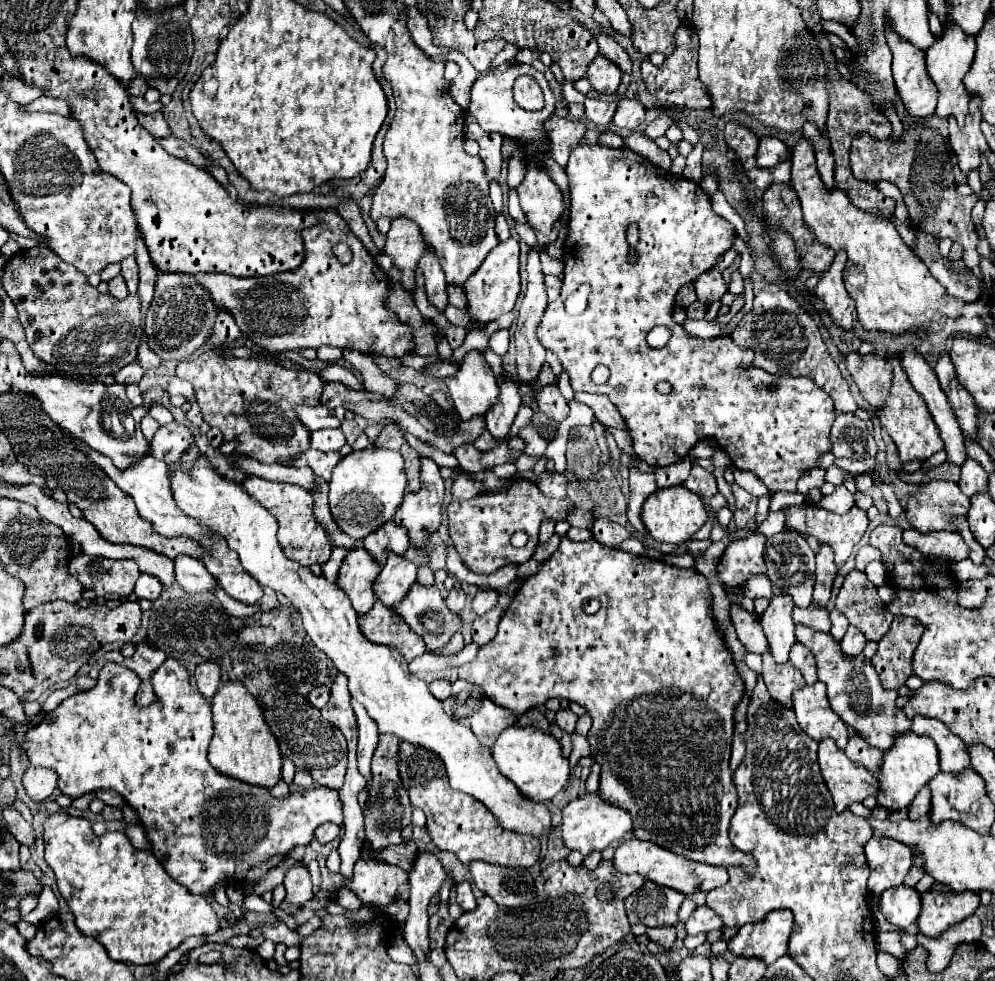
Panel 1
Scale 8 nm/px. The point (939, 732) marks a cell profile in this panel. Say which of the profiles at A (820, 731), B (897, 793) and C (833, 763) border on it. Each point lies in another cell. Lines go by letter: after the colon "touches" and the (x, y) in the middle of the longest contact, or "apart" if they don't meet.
A: apart
B: touches (934, 744)
C: apart

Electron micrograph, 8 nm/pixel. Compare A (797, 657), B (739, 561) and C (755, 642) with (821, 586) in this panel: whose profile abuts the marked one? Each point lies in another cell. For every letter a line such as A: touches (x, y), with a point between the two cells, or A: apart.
A: apart
B: apart
C: apart

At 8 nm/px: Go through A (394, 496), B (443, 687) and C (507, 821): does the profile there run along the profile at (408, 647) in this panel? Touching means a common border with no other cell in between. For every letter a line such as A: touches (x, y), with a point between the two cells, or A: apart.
A: apart
B: apart
C: touches (380, 643)

